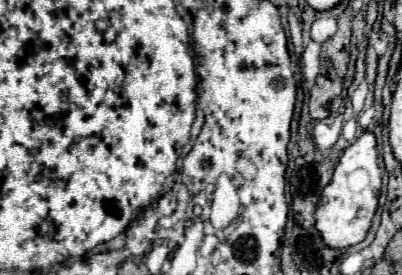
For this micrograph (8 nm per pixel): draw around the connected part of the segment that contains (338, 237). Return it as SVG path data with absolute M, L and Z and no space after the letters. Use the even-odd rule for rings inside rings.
M363 132L339 158L331 182L325 186L315 208L315 228L329 248L347 248L359 244L375 216L381 192L381 168L377 162L377 142L371 132Z

